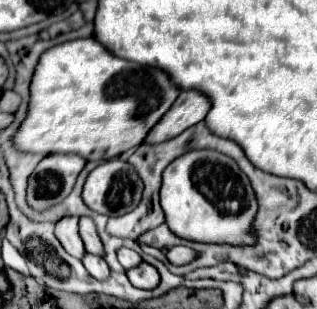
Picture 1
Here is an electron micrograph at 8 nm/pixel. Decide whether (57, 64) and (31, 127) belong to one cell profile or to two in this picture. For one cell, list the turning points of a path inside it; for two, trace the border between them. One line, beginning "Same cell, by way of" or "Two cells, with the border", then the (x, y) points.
Same cell, by way of (41, 96)

